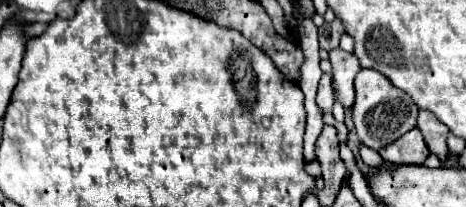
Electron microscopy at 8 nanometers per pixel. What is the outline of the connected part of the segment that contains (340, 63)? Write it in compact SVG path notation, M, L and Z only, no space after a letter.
M341 48L329 52L329 60L333 64L333 86L337 90L337 98L345 108L351 108L355 100L355 90L353 90L353 80L357 72L361 70L359 60L355 54L349 54Z

